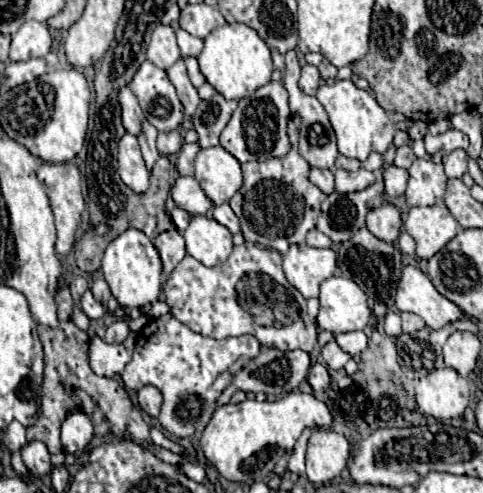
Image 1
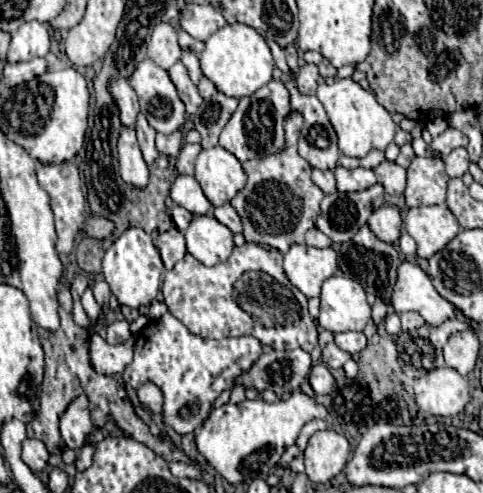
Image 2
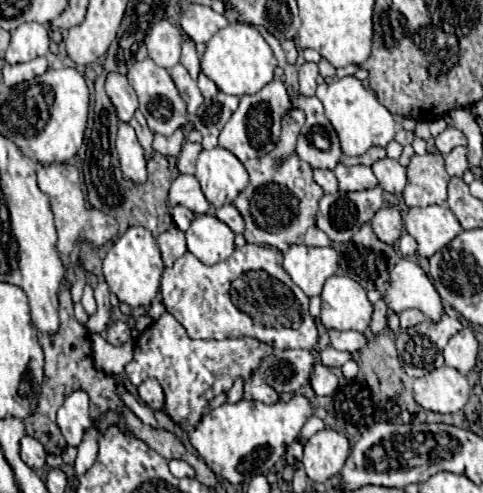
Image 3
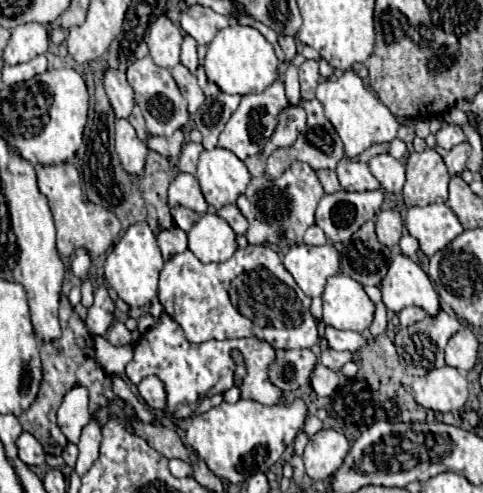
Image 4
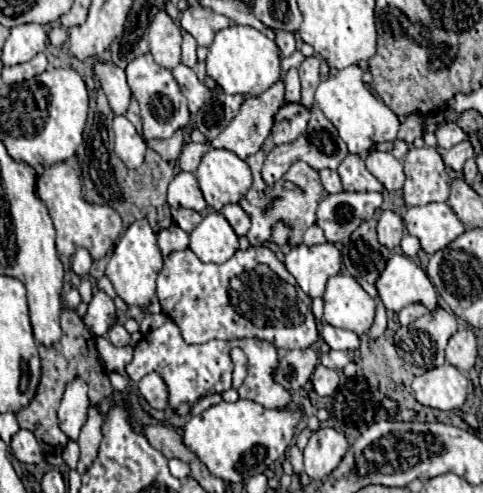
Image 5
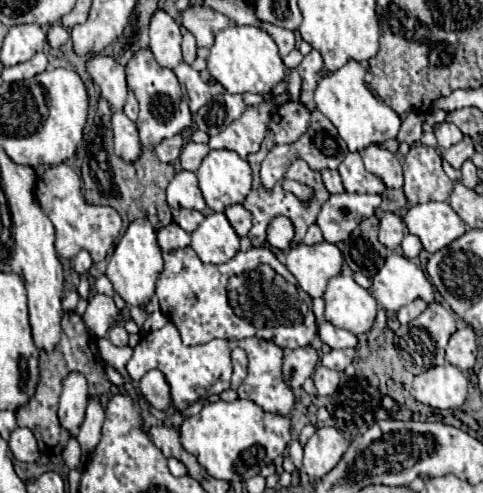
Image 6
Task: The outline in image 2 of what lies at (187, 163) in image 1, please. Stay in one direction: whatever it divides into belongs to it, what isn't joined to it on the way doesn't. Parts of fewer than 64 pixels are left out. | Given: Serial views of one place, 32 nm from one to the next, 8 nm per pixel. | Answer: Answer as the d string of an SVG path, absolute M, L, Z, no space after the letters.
M184 144L176 160L176 170L180 174L194 174L194 162L200 150L202 150L200 144Z

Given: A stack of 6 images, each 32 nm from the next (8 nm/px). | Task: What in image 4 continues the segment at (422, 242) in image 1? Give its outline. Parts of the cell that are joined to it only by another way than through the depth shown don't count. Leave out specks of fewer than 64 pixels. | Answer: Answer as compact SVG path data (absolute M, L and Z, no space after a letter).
M446 204L408 208L404 226L420 242L420 250L426 256L434 256L464 230L456 214Z

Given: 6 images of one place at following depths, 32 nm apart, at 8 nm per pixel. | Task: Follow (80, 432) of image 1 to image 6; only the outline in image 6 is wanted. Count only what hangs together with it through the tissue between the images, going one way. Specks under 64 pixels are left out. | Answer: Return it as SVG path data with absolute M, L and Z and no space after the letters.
M72 372L72 376L68 376L62 384L58 418L60 418L60 426L74 438L78 436L78 430L84 422L86 406L88 406L88 384L84 376Z

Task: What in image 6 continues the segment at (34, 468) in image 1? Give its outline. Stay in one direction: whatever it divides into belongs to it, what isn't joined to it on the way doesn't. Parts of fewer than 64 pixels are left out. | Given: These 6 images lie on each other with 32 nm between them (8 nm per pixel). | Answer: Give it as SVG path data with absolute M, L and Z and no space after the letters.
M16 428L16 432L12 432L12 436L8 438L8 446L14 458L20 462L38 462L42 456L36 438L28 428Z

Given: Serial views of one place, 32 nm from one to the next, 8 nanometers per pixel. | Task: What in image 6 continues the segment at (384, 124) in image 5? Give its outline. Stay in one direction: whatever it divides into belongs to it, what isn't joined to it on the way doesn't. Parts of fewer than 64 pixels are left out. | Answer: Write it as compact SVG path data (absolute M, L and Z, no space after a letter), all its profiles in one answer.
M348 62L344 68L324 76L314 92L318 110L336 126L340 138L348 144L350 152L364 152L364 148L368 148L370 144L392 140L396 138L400 128L398 114L366 88L364 74L366 70L358 62Z

